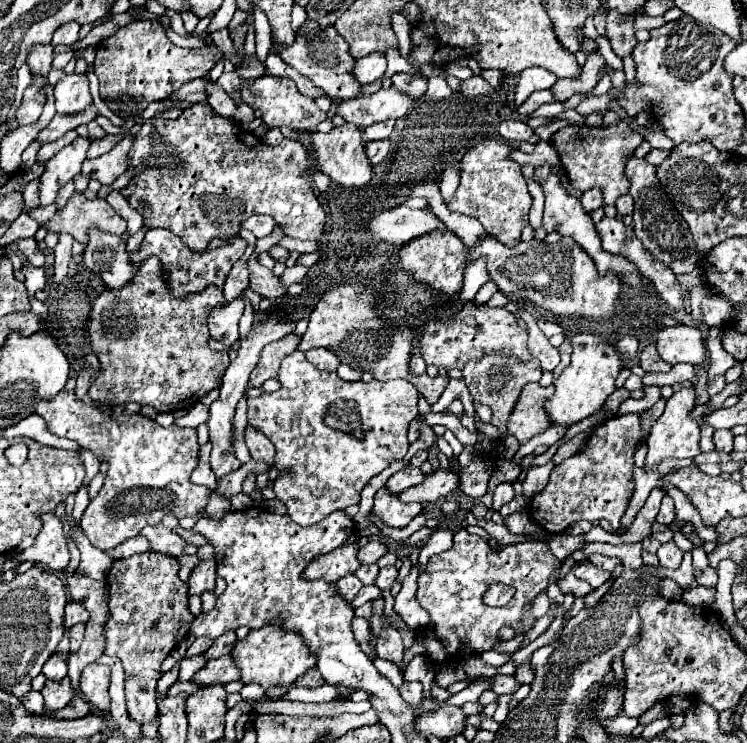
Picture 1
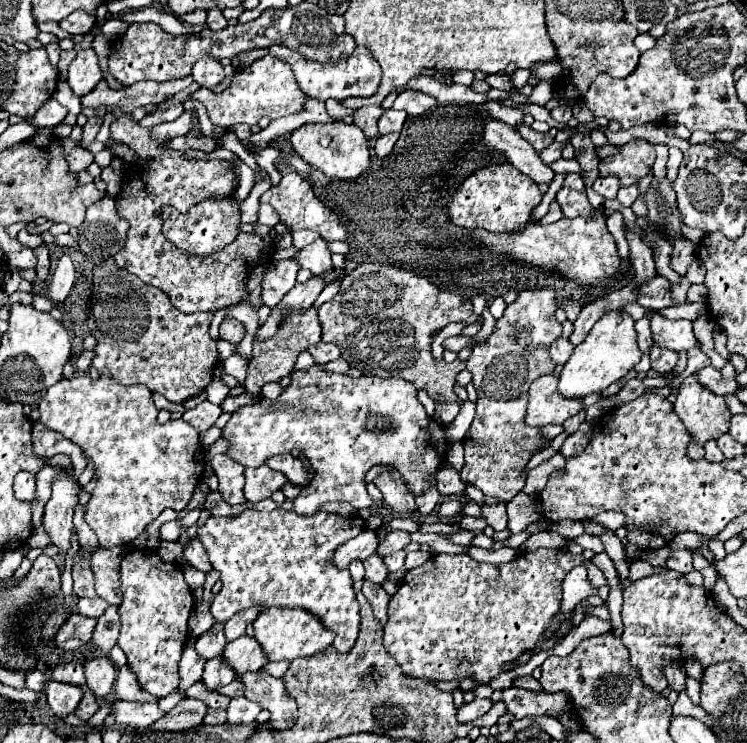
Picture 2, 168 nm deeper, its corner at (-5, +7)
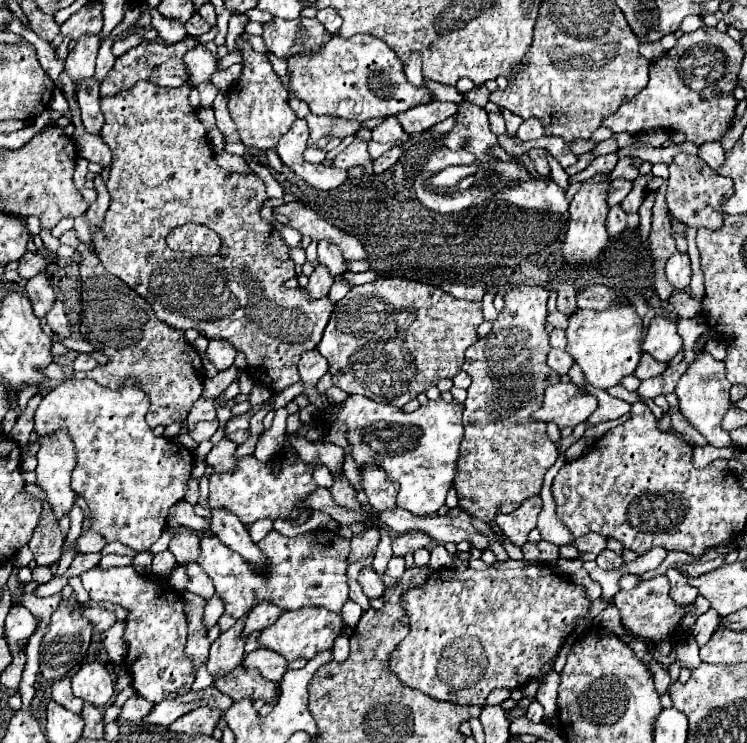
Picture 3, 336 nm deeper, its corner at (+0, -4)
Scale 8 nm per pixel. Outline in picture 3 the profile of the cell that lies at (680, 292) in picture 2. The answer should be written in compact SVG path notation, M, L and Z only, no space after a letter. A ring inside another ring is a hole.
M686 290L672 292L668 298L668 304L674 306L674 310L680 318L694 318L700 314L700 300L694 300L692 296L688 296Z

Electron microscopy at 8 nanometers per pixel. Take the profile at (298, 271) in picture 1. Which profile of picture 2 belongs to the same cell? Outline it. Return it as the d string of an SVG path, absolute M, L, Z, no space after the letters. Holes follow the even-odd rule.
M321 237L305 249L301 249L295 259L301 263L303 269L309 269L313 275L321 275L331 269L331 251L327 241Z

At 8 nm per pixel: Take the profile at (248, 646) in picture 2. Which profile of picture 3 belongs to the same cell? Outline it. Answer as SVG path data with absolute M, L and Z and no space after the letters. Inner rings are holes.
M258 648L250 654L244 654L244 660L240 664L242 668L246 670L258 670L266 680L272 680L272 682L280 682L284 672L286 672L286 666L288 662L272 652L272 650L266 650L266 648Z

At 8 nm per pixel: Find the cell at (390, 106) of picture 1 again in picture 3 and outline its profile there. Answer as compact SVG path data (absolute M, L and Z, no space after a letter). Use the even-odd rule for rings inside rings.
M354 140L352 144L346 146L344 152L340 152L336 158L334 158L334 166L338 168L352 168L352 166L366 166L366 174L372 174L372 160L370 160L370 154L368 154L368 142L364 140Z

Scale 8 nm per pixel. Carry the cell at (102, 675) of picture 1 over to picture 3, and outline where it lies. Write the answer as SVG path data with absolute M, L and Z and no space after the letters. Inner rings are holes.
M92 662L84 664L72 676L72 692L82 700L88 700L96 706L104 706L114 694L114 682L102 664Z

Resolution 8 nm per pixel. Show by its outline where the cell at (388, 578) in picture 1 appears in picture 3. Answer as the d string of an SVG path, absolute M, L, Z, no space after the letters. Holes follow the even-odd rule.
M390 558L388 562L388 568L386 568L386 574L390 578L400 578L404 574L406 566L404 566L404 558Z

